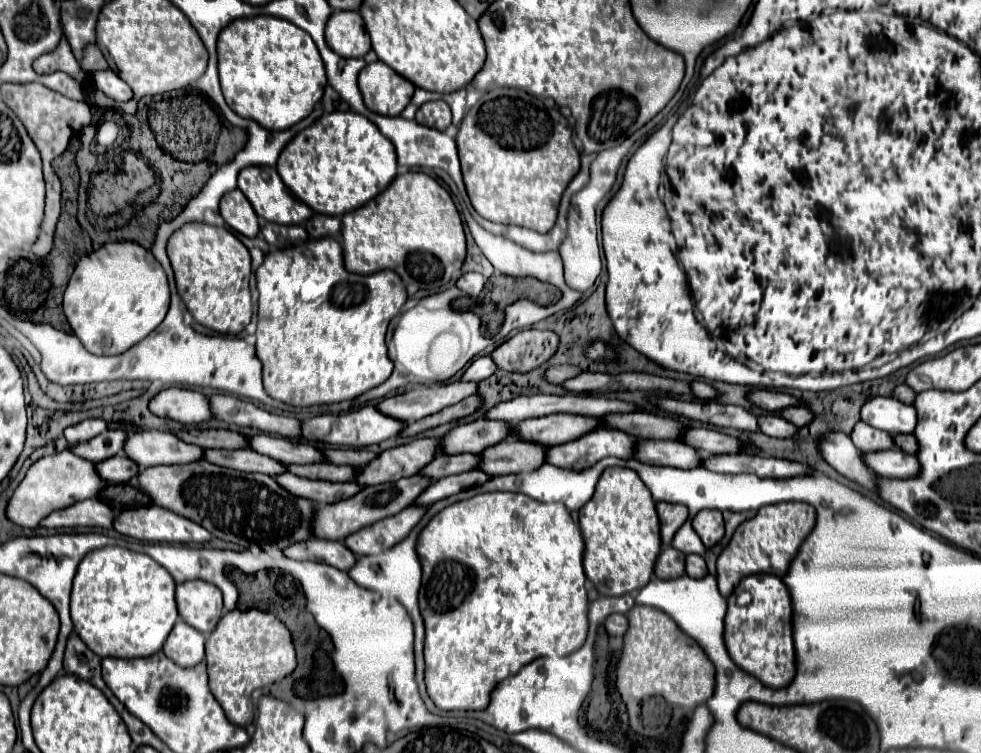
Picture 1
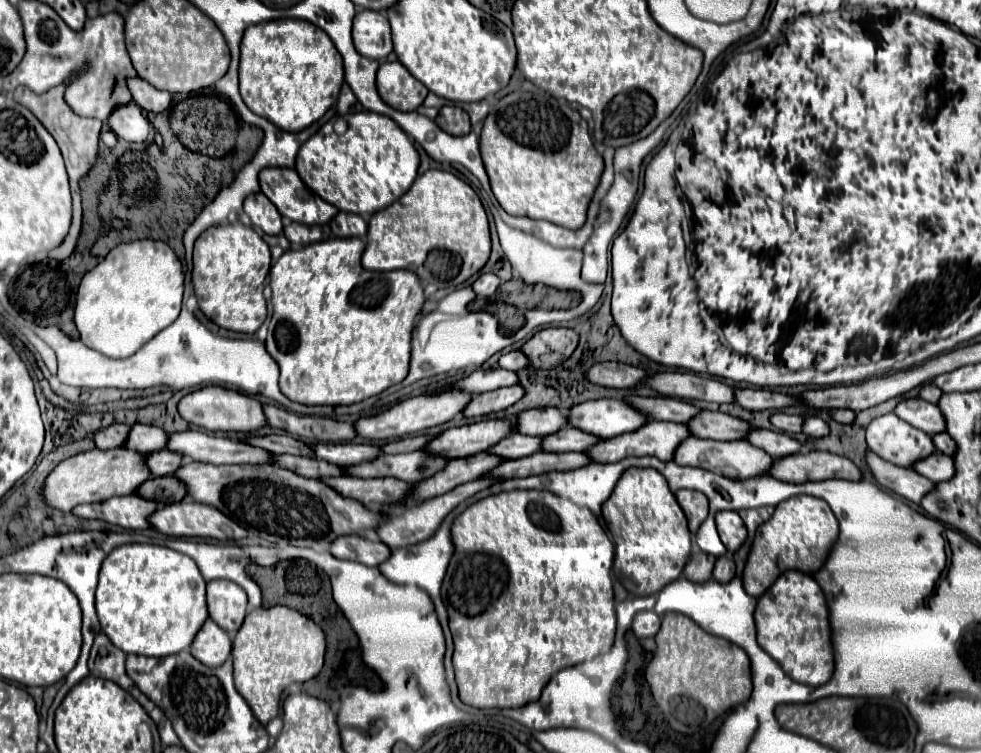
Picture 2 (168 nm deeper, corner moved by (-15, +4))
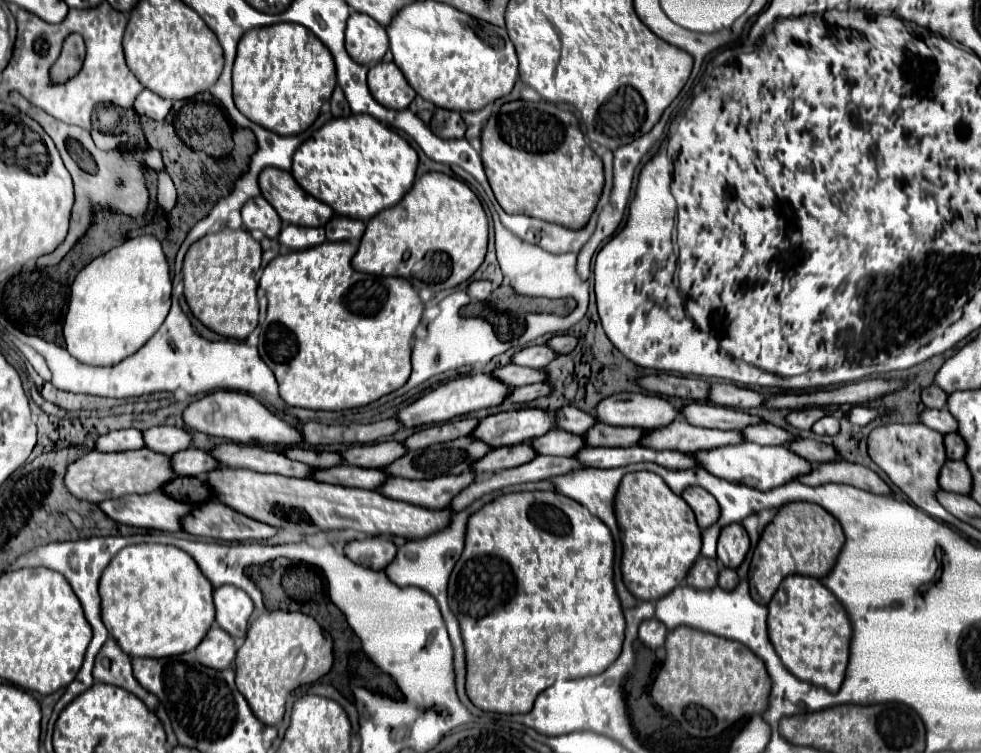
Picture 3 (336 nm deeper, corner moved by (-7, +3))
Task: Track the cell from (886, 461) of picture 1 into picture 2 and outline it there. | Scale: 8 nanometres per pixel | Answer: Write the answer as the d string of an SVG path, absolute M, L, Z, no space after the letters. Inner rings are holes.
M935 452L931 454L929 458L925 460L919 460L915 466L913 466L919 474L931 478L933 482L947 482L955 476L955 462L951 456L947 454L941 454L941 452Z

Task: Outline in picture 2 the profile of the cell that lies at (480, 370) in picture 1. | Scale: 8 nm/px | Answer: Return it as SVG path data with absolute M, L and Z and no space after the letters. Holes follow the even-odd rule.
M515 350L515 352L507 352L499 358L499 366L505 368L505 370L523 370L529 366L529 358L521 352L521 350Z

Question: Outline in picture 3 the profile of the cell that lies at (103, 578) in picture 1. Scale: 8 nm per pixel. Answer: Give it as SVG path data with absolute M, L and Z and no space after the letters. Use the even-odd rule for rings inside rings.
M127 545L125 549L121 549L109 563L107 569L103 569L103 575L101 575L101 583L99 583L99 595L101 595L101 619L103 619L103 625L107 627L109 635L119 643L121 651L127 653L129 657L171 657L171 655L181 655L185 651L193 651L201 639L205 637L205 633L209 631L213 619L215 619L215 607L213 607L213 585L209 583L209 579L205 579L205 575L199 571L199 567L195 565L195 561L191 559L191 555L187 555L185 551L177 549L177 547L169 547L169 545Z

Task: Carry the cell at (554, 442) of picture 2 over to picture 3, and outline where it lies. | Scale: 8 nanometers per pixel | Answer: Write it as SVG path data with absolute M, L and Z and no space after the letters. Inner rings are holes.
M595 423L589 427L587 433L583 433L583 439L587 439L589 447L631 447L641 439L645 429L635 427L609 427L605 423Z

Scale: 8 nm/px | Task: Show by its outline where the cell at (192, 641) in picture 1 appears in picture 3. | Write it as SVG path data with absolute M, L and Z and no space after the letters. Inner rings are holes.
M213 625L207 631L207 639L195 647L195 659L213 669L225 669L235 659L237 647L233 645L231 635L227 635L219 625Z

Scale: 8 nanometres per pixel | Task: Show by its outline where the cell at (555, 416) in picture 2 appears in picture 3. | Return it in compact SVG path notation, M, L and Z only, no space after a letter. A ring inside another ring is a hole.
M561 407L559 409L559 429L571 431L575 435L585 433L595 423L591 413L585 413L577 407Z

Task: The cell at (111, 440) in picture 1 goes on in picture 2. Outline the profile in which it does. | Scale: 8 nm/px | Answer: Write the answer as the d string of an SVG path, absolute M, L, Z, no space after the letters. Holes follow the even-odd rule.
M135 424L131 428L131 434L127 438L127 446L125 448L139 450L143 454L151 454L151 452L165 450L167 442L169 442L169 432L165 432L163 428Z

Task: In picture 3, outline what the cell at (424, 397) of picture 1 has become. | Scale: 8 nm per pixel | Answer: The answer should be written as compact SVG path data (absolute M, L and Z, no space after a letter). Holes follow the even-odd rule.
M505 365L495 369L491 375L503 379L503 383L509 383L509 387L523 387L529 383L539 383L545 379L545 373L541 369L529 369L529 367L519 367L519 365Z

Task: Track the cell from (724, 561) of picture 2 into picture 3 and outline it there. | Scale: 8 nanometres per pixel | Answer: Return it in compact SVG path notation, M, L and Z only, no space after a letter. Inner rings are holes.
M721 567L719 569L719 579L717 579L717 585L721 587L721 589L733 589L735 585L737 585L737 573L735 571L731 571L729 567Z

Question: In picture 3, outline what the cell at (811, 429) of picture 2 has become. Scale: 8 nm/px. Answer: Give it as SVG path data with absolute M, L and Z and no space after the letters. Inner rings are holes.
M823 417L811 429L815 435L835 435L839 431L839 419L837 417Z

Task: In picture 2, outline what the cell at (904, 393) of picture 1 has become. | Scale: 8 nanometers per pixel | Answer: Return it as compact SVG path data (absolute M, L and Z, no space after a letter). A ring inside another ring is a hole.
M923 384L921 390L919 390L919 396L921 396L923 400L931 402L931 404L937 404L939 398L941 398L941 394L943 394L943 392L941 392L935 384Z

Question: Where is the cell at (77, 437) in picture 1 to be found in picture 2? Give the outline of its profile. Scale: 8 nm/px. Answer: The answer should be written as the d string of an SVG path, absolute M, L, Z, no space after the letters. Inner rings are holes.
M111 424L109 428L103 428L95 434L95 444L97 448L105 450L105 448L119 448L125 444L127 436L129 436L131 426L127 424Z

